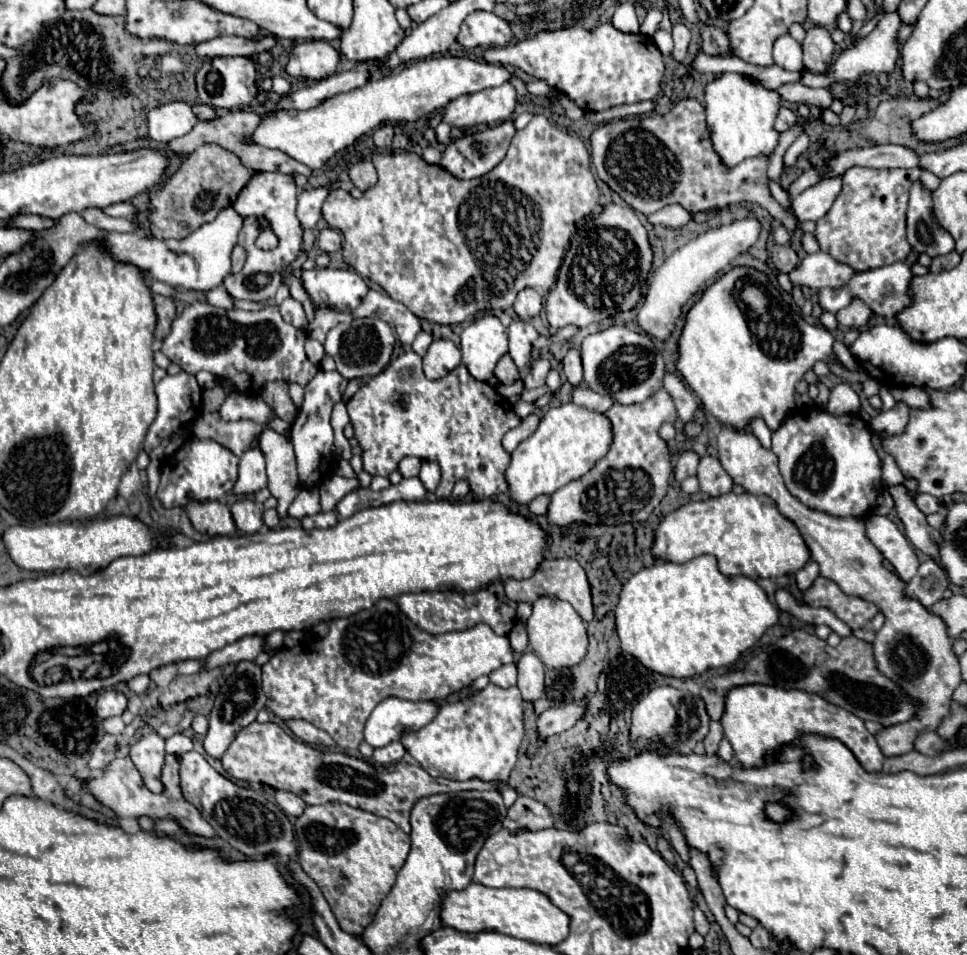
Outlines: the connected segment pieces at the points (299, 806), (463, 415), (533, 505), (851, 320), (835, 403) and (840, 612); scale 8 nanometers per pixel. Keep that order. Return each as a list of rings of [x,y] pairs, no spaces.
[[[276,790],[274,800],[284,810],[286,816],[300,816],[300,812],[304,812],[304,808],[306,808],[306,802],[302,798],[298,798],[296,794],[292,794],[292,792]]]
[[[410,350],[410,352],[404,352],[404,354],[400,354],[398,358],[394,358],[394,360],[388,364],[388,368],[384,368],[384,372],[372,376],[372,378],[346,402],[346,408],[348,408],[348,416],[350,416],[350,422],[352,422],[352,428],[354,428],[354,436],[358,438],[360,448],[364,450],[364,452],[362,452],[362,462],[364,462],[364,470],[366,470],[368,474],[372,474],[372,476],[388,476],[390,472],[394,472],[394,470],[398,468],[398,462],[400,462],[404,456],[416,456],[416,458],[420,458],[420,460],[436,460],[436,462],[440,464],[442,478],[440,478],[440,484],[438,484],[438,488],[436,488],[436,492],[434,492],[438,498],[446,498],[446,500],[448,500],[450,494],[452,494],[454,484],[456,484],[460,478],[466,478],[466,480],[470,482],[472,494],[474,494],[476,498],[494,498],[496,494],[508,492],[506,468],[508,468],[508,464],[510,464],[510,454],[502,448],[502,436],[504,436],[510,428],[516,428],[522,420],[514,414],[512,404],[510,404],[504,396],[500,396],[500,394],[496,392],[496,388],[492,388],[488,382],[480,382],[480,380],[472,378],[464,364],[460,364],[458,368],[454,368],[448,376],[444,376],[444,378],[440,378],[440,380],[428,380],[428,378],[424,376],[424,372],[422,372],[422,358],[420,358],[416,352],[412,352],[412,350]]]
[[[542,494],[542,496],[538,496],[538,498],[534,498],[534,500],[530,502],[530,512],[532,512],[534,516],[546,514],[546,510],[548,510],[548,504],[550,504],[550,496]]]
[[[854,300],[852,304],[836,312],[836,320],[844,328],[862,328],[870,316],[872,316],[872,310],[862,300]]]
[[[838,384],[830,390],[826,412],[830,412],[832,416],[842,416],[842,414],[856,414],[858,410],[860,410],[860,398],[850,388],[850,384]]]
[[[822,576],[812,584],[812,588],[804,592],[802,600],[814,608],[818,606],[828,608],[842,622],[846,622],[852,630],[868,626],[870,620],[878,614],[878,608],[872,602],[844,594],[836,582],[822,578]]]

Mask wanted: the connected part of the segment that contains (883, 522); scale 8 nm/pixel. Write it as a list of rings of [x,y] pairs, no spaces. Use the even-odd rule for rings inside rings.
[[[878,514],[868,516],[866,534],[872,540],[872,544],[888,558],[888,562],[904,582],[916,576],[920,562],[906,536],[898,530],[898,526],[890,518]]]

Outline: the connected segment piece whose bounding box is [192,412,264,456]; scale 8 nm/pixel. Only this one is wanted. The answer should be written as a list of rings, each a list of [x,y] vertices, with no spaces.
[[[218,412],[202,414],[192,426],[192,432],[196,436],[212,438],[230,448],[232,452],[236,452],[236,456],[242,456],[242,452],[246,452],[252,446],[252,442],[260,436],[262,430],[264,430],[262,424],[252,424],[250,420],[224,422],[218,416]]]

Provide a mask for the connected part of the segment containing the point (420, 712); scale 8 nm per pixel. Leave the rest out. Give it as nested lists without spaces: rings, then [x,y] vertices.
[[[400,698],[382,700],[366,720],[364,740],[372,748],[388,746],[402,738],[404,732],[420,730],[424,724],[436,716],[436,702],[410,702]]]

